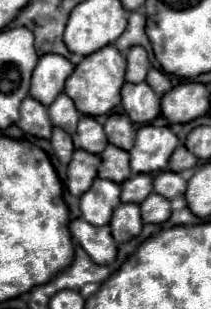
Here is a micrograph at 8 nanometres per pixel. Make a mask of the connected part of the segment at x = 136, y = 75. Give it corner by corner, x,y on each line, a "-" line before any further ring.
133,46
127,54
127,82
143,82
149,70
149,58
143,46

